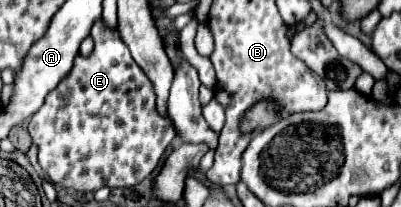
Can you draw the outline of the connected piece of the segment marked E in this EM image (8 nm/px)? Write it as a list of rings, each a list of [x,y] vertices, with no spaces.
[[[102,19],[92,25],[90,37],[94,39],[94,49],[88,57],[78,55],[74,59],[72,71],[58,83],[54,91],[46,95],[44,105],[32,115],[28,133],[38,147],[38,163],[50,177],[54,185],[74,191],[98,191],[100,187],[132,187],[144,181],[160,163],[164,151],[176,137],[170,119],[162,117],[156,109],[154,83],[138,69],[136,61],[130,57],[118,31],[108,29]]]

